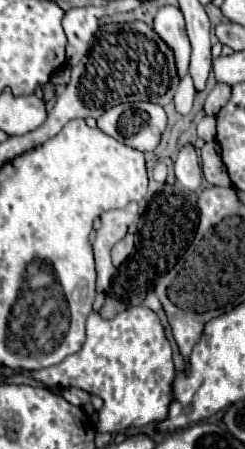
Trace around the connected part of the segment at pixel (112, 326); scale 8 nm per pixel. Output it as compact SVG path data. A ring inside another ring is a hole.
M144 305L130 307L114 319L102 319L98 311L92 311L86 321L86 335L82 349L68 355L62 363L38 371L20 369L20 373L46 387L78 387L102 397L103 407L98 412L96 426L100 433L120 433L128 427L162 421L168 415L168 385L172 385L176 369L172 363L172 347L158 315Z

